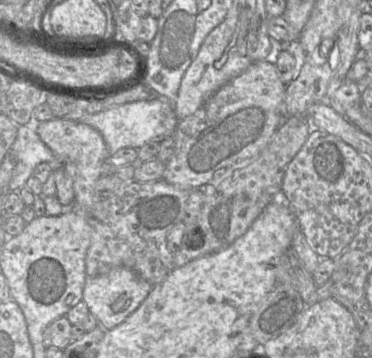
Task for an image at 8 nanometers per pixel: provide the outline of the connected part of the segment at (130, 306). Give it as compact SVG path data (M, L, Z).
M117 266L104 274L88 277L82 295L82 301L86 303L99 325L105 330L111 330L126 320L146 299L152 289L152 285L141 278L133 270Z

